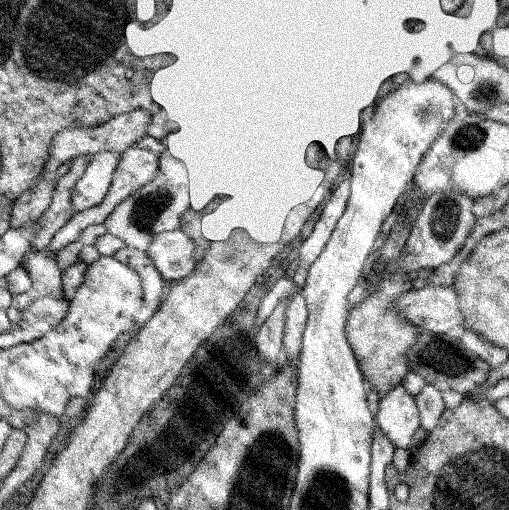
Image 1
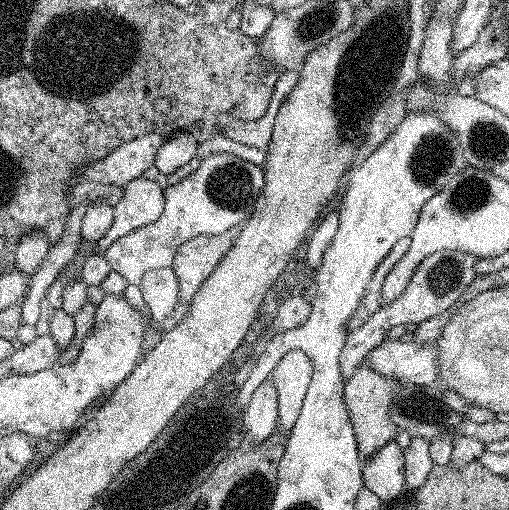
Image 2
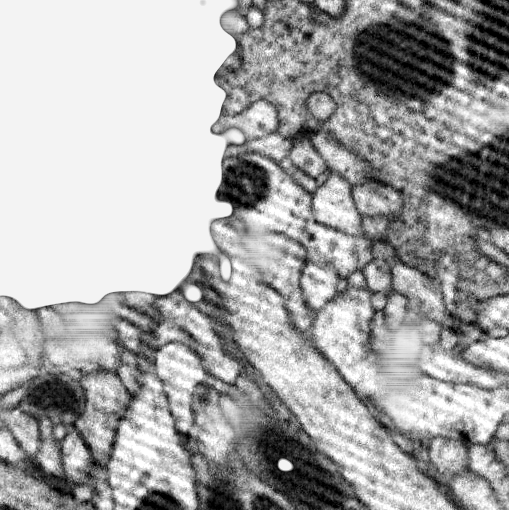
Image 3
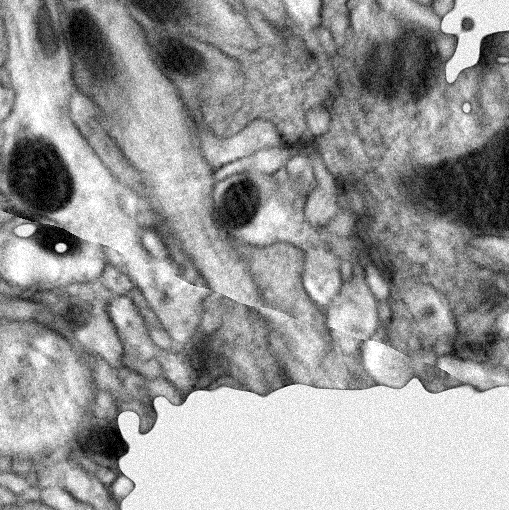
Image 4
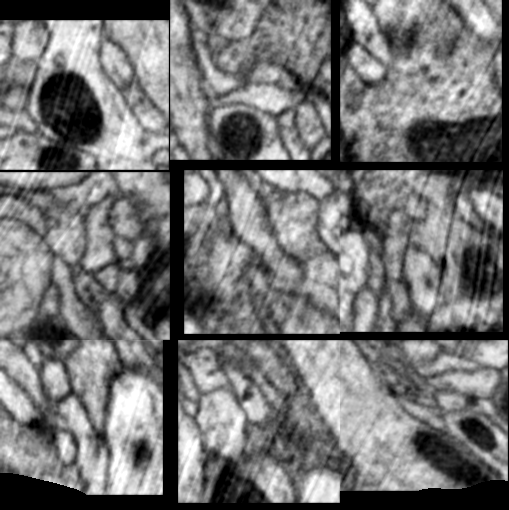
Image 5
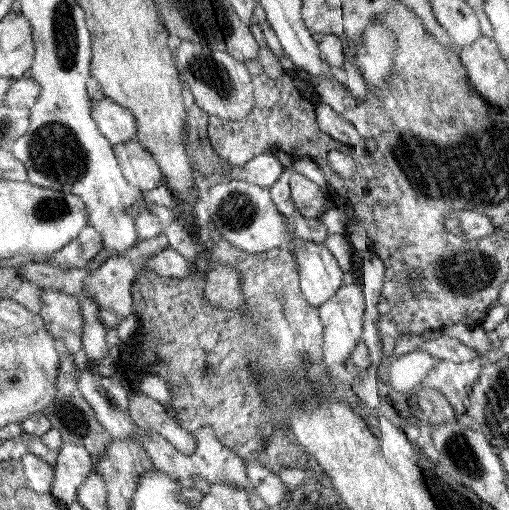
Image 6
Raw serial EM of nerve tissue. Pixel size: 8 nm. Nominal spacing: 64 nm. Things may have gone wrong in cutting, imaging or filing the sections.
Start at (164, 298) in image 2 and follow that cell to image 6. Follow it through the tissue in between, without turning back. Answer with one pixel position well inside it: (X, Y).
(321, 275)

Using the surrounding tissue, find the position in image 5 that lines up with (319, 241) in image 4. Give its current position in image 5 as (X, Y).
(339, 197)

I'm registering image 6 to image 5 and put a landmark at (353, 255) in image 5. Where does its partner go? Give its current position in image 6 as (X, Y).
(354, 311)

